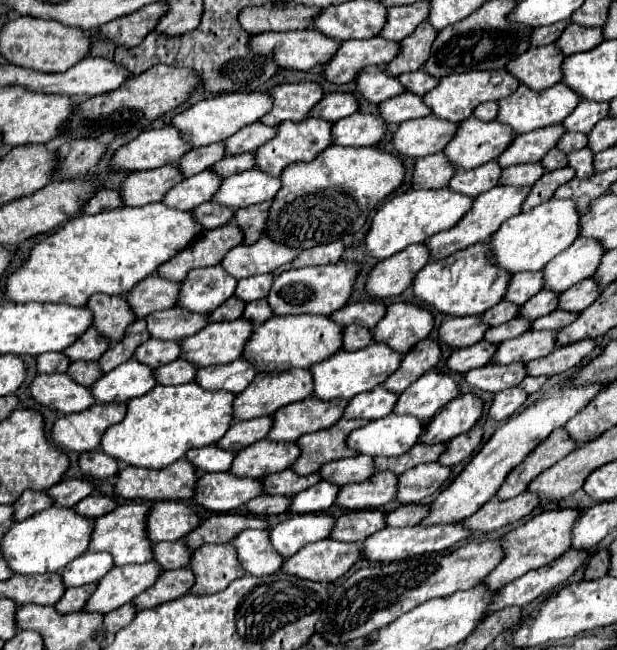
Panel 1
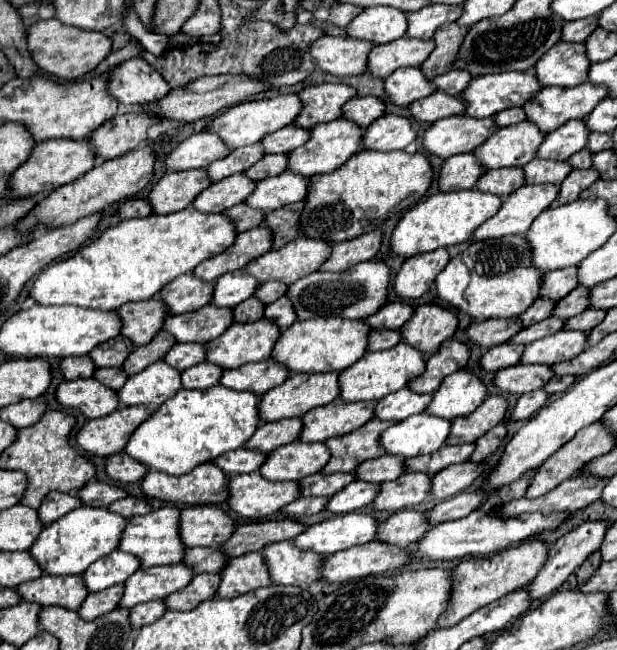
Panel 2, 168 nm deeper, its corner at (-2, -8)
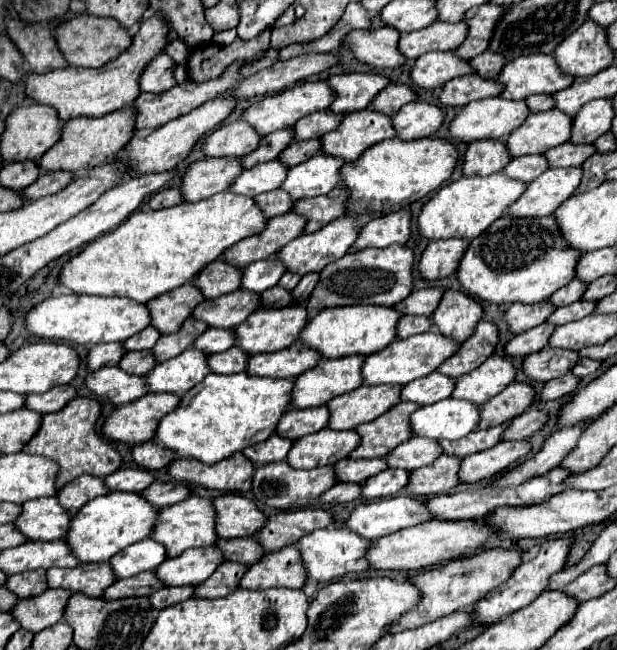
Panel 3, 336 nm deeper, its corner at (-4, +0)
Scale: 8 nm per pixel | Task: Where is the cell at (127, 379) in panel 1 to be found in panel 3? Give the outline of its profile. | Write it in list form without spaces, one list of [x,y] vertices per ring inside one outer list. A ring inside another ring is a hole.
[[[190,348],[180,356],[158,364],[154,372],[146,374],[150,392],[172,392],[184,396],[210,374],[210,366],[206,366],[208,356],[210,354],[198,352],[198,348]]]

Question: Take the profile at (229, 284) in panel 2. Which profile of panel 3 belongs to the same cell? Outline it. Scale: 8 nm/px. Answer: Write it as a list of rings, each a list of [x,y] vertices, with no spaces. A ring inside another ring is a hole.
[[[276,256],[266,258],[266,260],[258,260],[242,270],[242,288],[260,294],[260,292],[276,286],[280,276],[286,270],[288,268]]]

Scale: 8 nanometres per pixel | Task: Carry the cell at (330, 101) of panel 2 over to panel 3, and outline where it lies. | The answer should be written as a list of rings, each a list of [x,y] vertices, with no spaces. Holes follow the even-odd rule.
[[[350,72],[332,76],[328,84],[336,90],[338,98],[332,102],[332,112],[356,112],[366,110],[374,96],[390,84],[390,78],[382,74],[368,74],[368,72]]]

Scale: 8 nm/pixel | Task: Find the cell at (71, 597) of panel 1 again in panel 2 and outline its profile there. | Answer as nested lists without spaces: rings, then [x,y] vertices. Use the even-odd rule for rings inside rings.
[[[116,584],[112,588],[102,590],[102,592],[88,594],[84,604],[78,610],[78,616],[82,616],[84,620],[94,620],[106,612],[112,612],[116,608],[122,592],[124,592],[124,584]]]

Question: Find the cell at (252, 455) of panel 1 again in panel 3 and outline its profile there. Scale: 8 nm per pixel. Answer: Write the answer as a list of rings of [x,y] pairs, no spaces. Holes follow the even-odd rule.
[[[322,428],[320,432],[298,438],[286,458],[294,468],[318,468],[336,464],[340,458],[348,458],[350,452],[360,444],[360,436],[354,430],[330,430]]]

